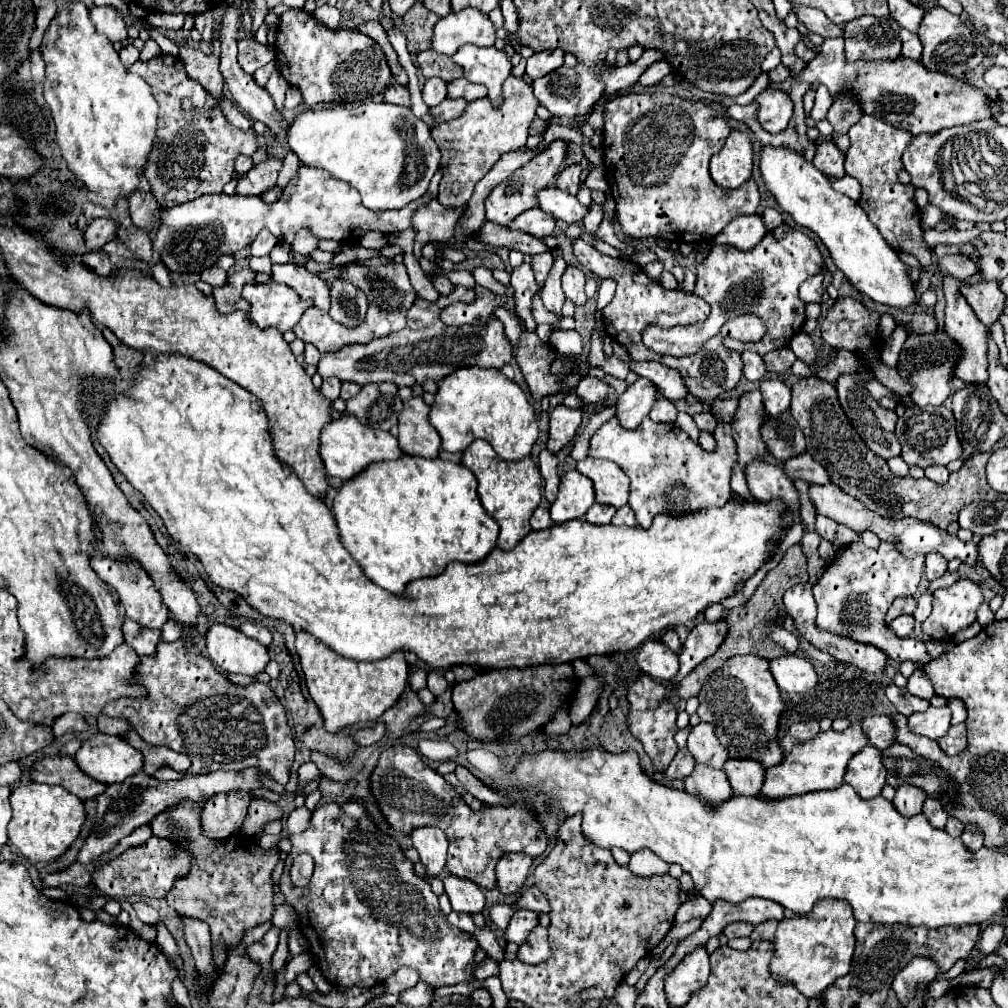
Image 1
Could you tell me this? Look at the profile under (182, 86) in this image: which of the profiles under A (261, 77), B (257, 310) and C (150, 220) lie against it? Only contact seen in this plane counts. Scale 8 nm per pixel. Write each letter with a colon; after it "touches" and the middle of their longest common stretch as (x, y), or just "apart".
A: apart
B: apart
C: touches (150, 190)

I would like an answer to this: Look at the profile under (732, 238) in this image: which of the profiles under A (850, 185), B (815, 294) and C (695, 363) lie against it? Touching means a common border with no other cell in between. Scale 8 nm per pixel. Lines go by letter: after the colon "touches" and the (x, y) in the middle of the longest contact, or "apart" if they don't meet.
A: apart
B: apart
C: apart

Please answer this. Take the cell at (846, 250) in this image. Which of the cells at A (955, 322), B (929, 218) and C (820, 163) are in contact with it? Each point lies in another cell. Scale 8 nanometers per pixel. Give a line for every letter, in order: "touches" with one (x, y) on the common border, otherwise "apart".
A: apart
B: apart
C: touches (819, 170)

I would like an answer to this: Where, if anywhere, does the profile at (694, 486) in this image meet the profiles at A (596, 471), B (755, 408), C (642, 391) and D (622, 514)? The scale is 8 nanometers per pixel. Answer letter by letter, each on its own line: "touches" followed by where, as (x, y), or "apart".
A: touches (619, 468)
B: touches (734, 441)
C: touches (628, 429)
D: touches (633, 513)

